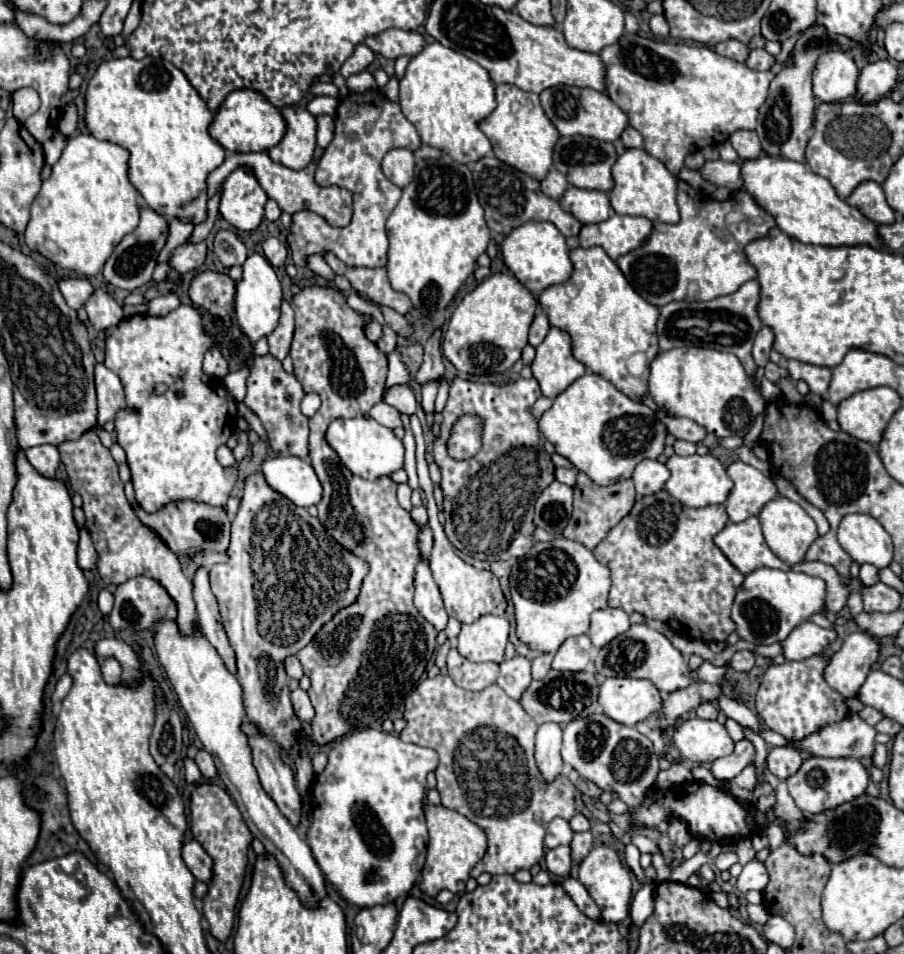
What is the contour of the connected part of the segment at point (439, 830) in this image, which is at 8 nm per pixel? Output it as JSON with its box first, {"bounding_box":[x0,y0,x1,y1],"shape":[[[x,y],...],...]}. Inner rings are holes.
{"bounding_box":[421,805,487,897],"shape":[[[423,805],[427,827],[429,827],[429,843],[427,843],[427,861],[421,873],[421,891],[429,897],[435,897],[439,891],[449,889],[451,893],[465,893],[465,883],[469,879],[469,871],[483,859],[487,851],[487,835],[481,827],[471,823],[461,813],[447,809],[443,805]]]}

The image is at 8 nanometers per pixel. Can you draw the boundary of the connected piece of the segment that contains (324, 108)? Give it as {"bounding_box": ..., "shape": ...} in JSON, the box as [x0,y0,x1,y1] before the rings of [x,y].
{"bounding_box":[307,95,337,115],"shape":[[[321,95],[321,97],[315,97],[313,101],[309,101],[307,109],[313,113],[313,115],[335,115],[337,111],[337,97],[329,97],[329,95]]]}

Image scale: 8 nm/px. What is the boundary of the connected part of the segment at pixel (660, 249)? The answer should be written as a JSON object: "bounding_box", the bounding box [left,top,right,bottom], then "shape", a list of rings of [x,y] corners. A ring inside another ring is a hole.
{"bounding_box":[617,181,777,307],"shape":[[[679,181],[677,205],[681,213],[679,223],[655,223],[651,237],[639,249],[617,259],[617,265],[631,287],[645,301],[657,307],[671,301],[709,301],[721,295],[731,295],[745,281],[757,277],[755,267],[745,257],[745,245],[769,235],[777,223],[773,215],[759,207],[753,195],[747,191],[737,191],[727,201],[715,201]],[[727,213],[743,213],[743,219],[737,223],[727,223]],[[691,283],[695,285],[695,293],[691,293]]]}

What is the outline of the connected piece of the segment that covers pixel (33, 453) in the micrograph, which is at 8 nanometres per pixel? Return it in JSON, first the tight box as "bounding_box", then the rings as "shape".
{"bounding_box":[25,445,61,479],"shape":[[[39,445],[39,447],[31,447],[25,451],[29,463],[45,477],[49,479],[55,479],[57,475],[57,469],[61,465],[61,459],[59,459],[59,451],[57,447],[53,445]]]}

